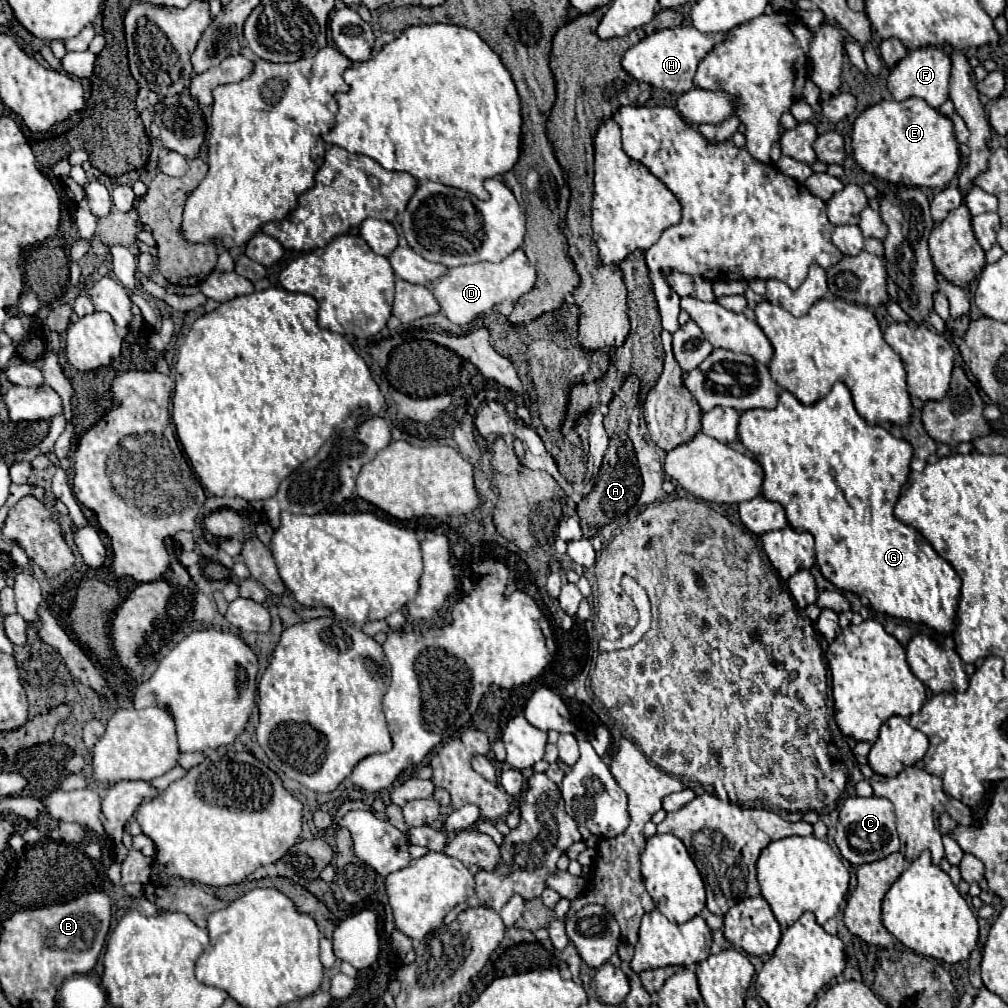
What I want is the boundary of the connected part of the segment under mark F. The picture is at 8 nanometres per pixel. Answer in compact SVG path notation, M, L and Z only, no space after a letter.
M937 46L911 50L895 68L889 72L887 86L895 100L907 100L911 96L923 98L929 106L939 108L949 98L949 78L951 78L951 58Z

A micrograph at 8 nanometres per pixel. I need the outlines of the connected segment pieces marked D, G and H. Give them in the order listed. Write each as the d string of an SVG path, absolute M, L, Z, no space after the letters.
M515 250L511 256L507 256L503 262L477 262L469 266L457 266L447 270L445 276L441 276L433 288L433 294L445 312L445 316L453 324L469 324L479 314L487 314L495 304L509 300L517 302L523 294L527 294L535 286L535 268L529 264L527 256L521 250Z
M837 382L833 386L833 390L821 398L819 402L811 404L811 406L805 406L801 404L791 392L783 390L781 396L779 396L779 402L775 408L771 410L763 410L763 408L757 408L757 410L747 410L741 414L741 420L739 420L739 440L747 446L747 450L753 454L753 458L763 466L765 470L765 482L763 482L763 496L771 502L779 502L783 508L785 508L785 514L787 514L787 520L789 520L789 526L795 530L795 532L809 532L815 536L815 550L817 550L817 564L821 568L821 574L837 588L841 590L847 590L847 592L853 592L857 596L863 596L869 600L869 604L877 610L877 612L883 612L883 614L889 614L893 618L903 618L903 620L909 620L909 622L919 622L919 624L925 624L927 628L935 630L937 634L951 634L951 630L955 628L955 612L957 612L957 604L959 604L959 590L961 590L961 578L957 576L957 572L951 568L951 564L947 560L943 560L933 548L931 544L919 536L919 532L911 526L905 526L903 522L899 522L893 514L893 508L895 508L895 502L899 498L899 492L903 488L903 484L907 482L907 476L909 476L909 462L913 458L913 448L907 440L901 440L901 438L895 438L891 436L883 426L871 426L867 424L855 410L853 406L853 400L851 400L851 392L849 388L843 384L843 382Z
M677 26L669 30L659 30L651 36L645 36L635 46L631 46L623 56L623 68L627 74L631 74L639 82L647 82L655 88L665 88L669 92L683 94L693 88L693 76L697 70L697 64L703 60L703 56L721 40L725 34L705 34L699 32L693 26Z

